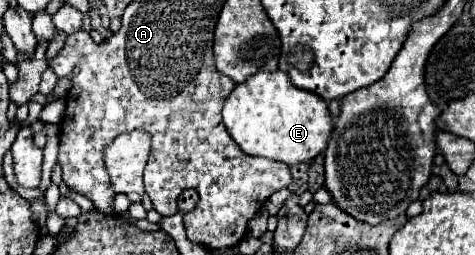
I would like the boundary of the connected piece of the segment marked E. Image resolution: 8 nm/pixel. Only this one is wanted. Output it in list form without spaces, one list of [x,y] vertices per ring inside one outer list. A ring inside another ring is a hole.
[[[259,71],[237,85],[225,99],[223,125],[243,153],[287,165],[311,163],[325,151],[333,129],[327,103],[311,91],[297,89],[283,71]]]

